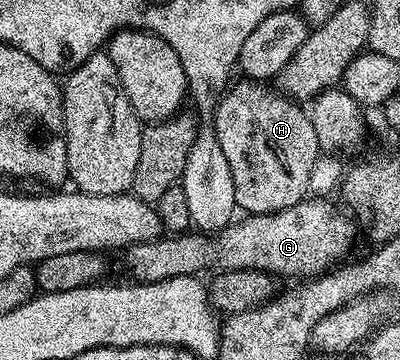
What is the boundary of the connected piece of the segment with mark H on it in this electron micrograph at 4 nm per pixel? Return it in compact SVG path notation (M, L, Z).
M247 77L241 80L241 83L233 82L230 89L220 96L214 112L214 130L218 145L222 145L222 153L226 153L226 162L230 165L237 208L244 213L266 215L270 211L292 207L305 199L309 194L310 173L322 152L318 136L314 134L311 114L305 108L303 111L299 102L280 94L279 90L267 91L263 82Z

